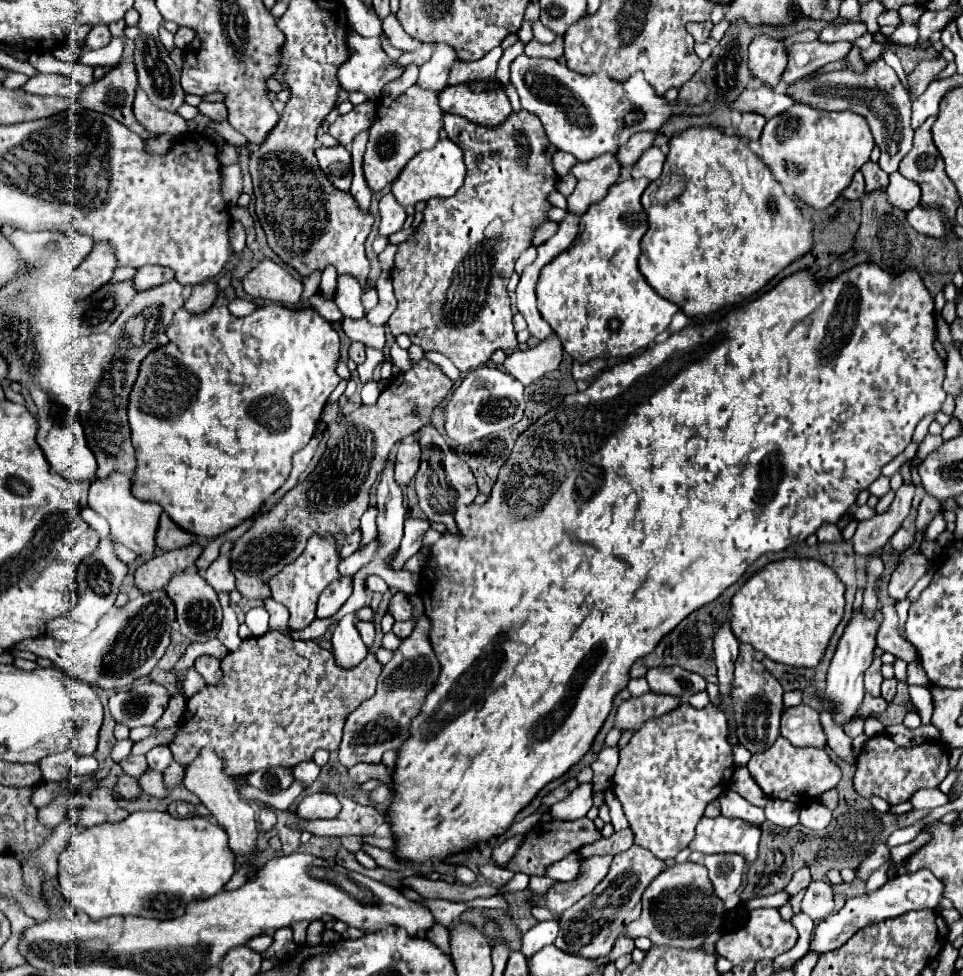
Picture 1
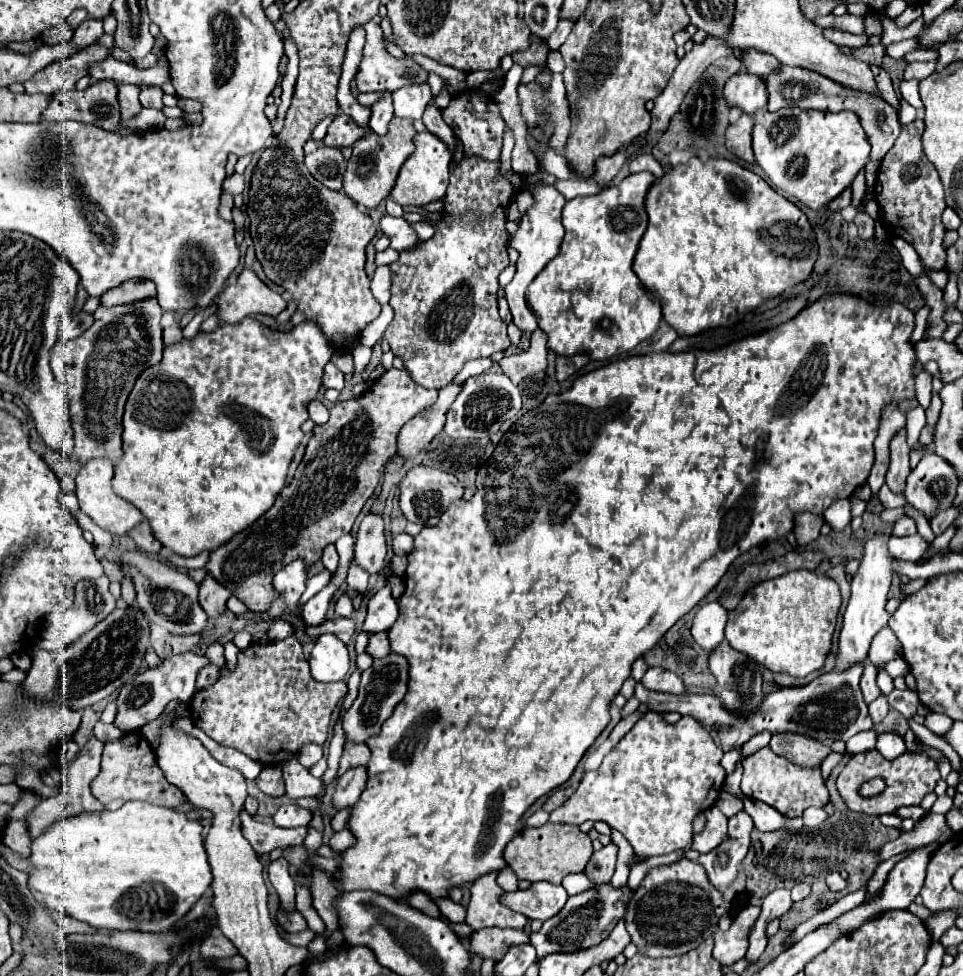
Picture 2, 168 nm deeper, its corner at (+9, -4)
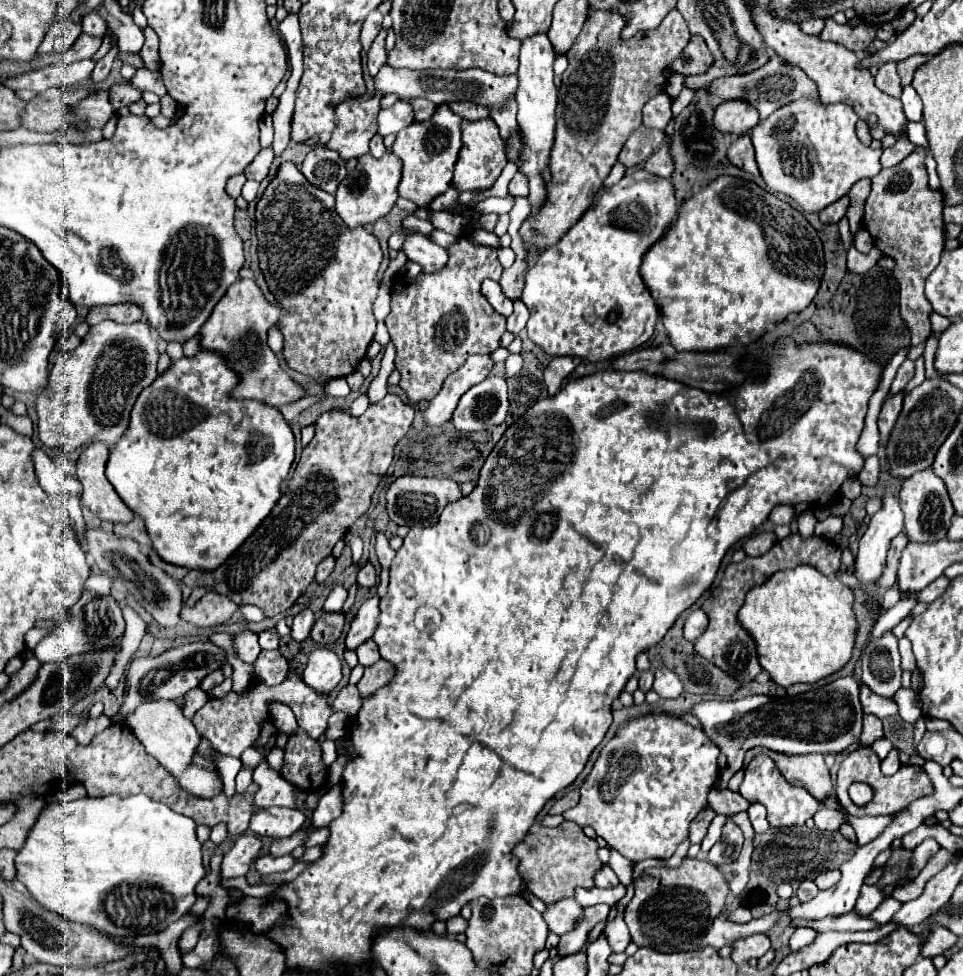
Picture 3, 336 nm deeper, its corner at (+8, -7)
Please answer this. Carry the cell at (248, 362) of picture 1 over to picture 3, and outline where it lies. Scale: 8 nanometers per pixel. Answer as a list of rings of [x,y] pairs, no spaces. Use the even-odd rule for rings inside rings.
[[[201,349],[195,357],[181,357],[167,371],[163,371],[147,389],[141,391],[141,395],[133,405],[131,421],[125,431],[125,437],[115,445],[115,449],[109,455],[107,471],[105,471],[109,483],[115,487],[117,495],[125,501],[125,505],[145,521],[153,549],[167,563],[185,565],[189,569],[205,569],[205,571],[217,569],[255,531],[255,527],[271,513],[271,509],[281,497],[281,483],[287,479],[291,463],[295,459],[295,435],[291,431],[291,425],[285,421],[285,417],[277,407],[257,399],[237,401],[235,397],[231,397],[231,389],[235,389],[237,385],[239,385],[239,373],[235,373],[227,365],[227,359],[221,353]]]

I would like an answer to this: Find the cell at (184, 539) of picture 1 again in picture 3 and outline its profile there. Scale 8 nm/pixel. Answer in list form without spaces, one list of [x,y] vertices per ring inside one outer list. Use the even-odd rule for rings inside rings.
[[[135,517],[131,523],[125,523],[125,525],[117,523],[117,525],[115,525],[115,535],[117,535],[117,537],[131,537],[131,539],[135,539],[141,547],[151,547],[151,541],[149,541],[149,537],[147,537],[145,523],[143,523],[141,517]]]

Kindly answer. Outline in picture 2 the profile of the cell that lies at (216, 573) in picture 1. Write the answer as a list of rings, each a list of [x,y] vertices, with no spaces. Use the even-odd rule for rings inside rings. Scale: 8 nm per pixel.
[[[206,576],[200,584],[198,602],[202,610],[208,614],[208,618],[218,618],[222,612],[226,612],[226,600],[230,598],[230,590],[226,590],[222,584],[214,582],[214,578]]]

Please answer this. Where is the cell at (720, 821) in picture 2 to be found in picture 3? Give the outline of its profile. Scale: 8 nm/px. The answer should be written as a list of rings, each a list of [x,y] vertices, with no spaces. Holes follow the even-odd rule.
[[[715,815],[715,819],[711,821],[711,825],[709,825],[709,829],[707,829],[707,835],[705,835],[703,843],[701,843],[701,851],[703,851],[703,853],[707,853],[707,851],[719,841],[719,837],[721,837],[721,827],[725,825],[725,821],[727,821],[725,815]]]

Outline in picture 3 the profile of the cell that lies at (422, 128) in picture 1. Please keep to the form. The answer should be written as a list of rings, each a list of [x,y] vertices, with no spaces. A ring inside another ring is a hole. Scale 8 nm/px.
[[[387,149],[381,159],[371,157],[371,153],[357,159],[357,167],[343,179],[343,183],[335,193],[337,213],[347,227],[353,229],[359,225],[371,225],[391,211],[391,207],[399,197],[397,185],[401,181],[401,165],[403,163],[395,153],[391,153],[391,149]]]

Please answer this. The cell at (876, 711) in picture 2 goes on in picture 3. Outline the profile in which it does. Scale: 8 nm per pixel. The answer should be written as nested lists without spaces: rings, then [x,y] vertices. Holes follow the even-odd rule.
[[[865,715],[863,719],[863,733],[861,733],[861,743],[863,745],[871,745],[875,739],[883,737],[883,727],[881,727],[881,719],[875,715]]]

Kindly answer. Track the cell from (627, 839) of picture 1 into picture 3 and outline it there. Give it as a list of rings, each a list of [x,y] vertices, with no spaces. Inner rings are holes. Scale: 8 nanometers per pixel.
[[[603,865],[597,873],[595,873],[595,885],[597,887],[613,887],[617,885],[619,879],[615,875],[615,871],[609,867],[609,865]]]

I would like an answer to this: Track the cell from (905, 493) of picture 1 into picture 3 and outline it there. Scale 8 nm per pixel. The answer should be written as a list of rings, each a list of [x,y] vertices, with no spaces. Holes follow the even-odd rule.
[[[903,391],[897,393],[895,397],[891,397],[883,409],[881,409],[881,415],[879,415],[879,431],[881,431],[881,441],[879,445],[885,447],[887,445],[887,437],[891,437],[891,429],[895,427],[895,421],[899,417],[899,409],[903,405]]]

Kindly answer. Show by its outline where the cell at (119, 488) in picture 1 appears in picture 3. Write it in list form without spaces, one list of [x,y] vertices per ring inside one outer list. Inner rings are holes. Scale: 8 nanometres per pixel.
[[[91,443],[77,461],[77,477],[83,485],[81,505],[87,507],[101,521],[127,523],[133,519],[133,511],[121,501],[111,483],[105,477],[105,463],[109,457],[107,443]]]

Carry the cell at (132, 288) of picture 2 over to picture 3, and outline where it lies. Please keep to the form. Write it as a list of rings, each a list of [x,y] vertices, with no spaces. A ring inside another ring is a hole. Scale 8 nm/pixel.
[[[119,303],[119,305],[99,305],[99,307],[91,307],[87,321],[89,325],[97,325],[103,319],[113,319],[117,323],[133,323],[143,319],[143,309],[139,309],[139,305],[131,303]]]

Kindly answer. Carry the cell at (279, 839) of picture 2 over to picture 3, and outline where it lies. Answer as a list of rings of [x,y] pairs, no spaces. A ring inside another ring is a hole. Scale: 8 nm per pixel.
[[[243,833],[235,839],[233,849],[223,857],[221,863],[221,877],[229,879],[229,877],[239,877],[239,875],[247,875],[249,867],[255,863],[255,859],[259,857],[263,849],[263,841],[253,835],[253,833]]]

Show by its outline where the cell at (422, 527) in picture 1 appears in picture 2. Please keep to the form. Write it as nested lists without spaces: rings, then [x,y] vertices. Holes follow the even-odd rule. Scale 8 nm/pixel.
[[[390,586],[380,588],[368,602],[368,614],[362,624],[364,632],[386,632],[398,618],[398,604],[390,594]]]

